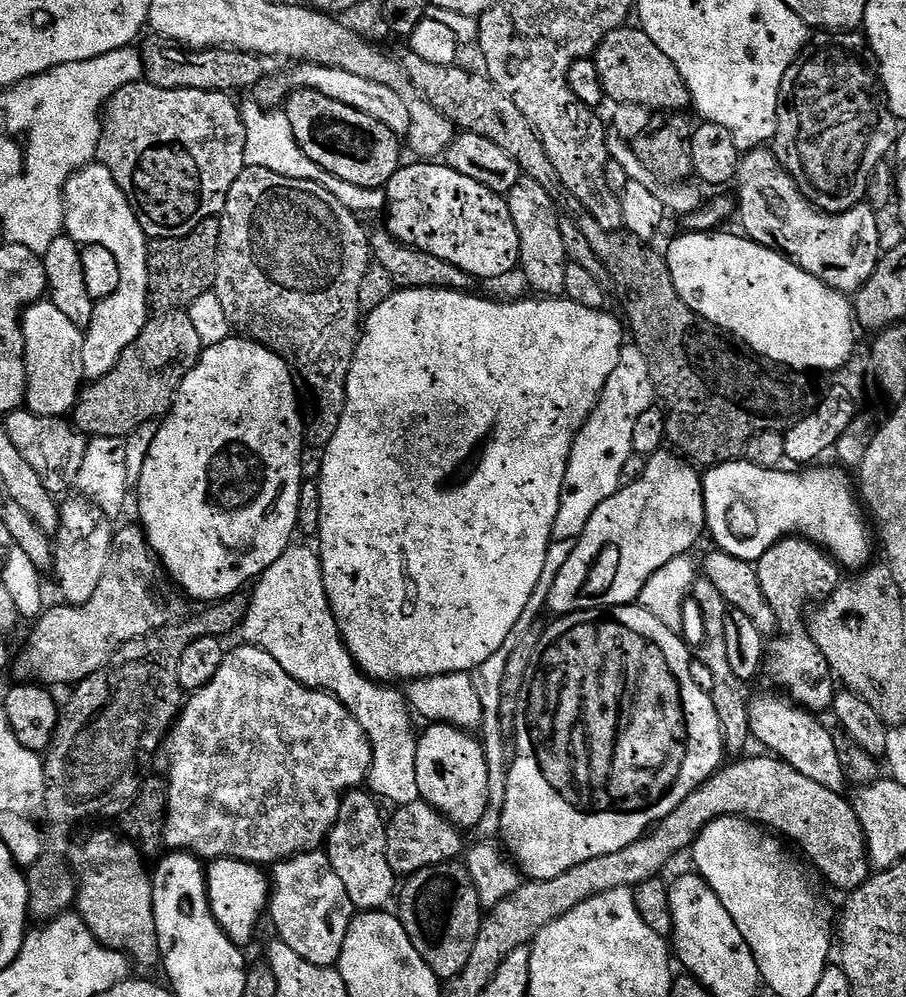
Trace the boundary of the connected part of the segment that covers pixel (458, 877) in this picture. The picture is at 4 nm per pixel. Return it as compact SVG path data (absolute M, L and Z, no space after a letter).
M449 862L430 866L426 870L416 872L403 881L398 892L398 915L406 934L410 934L410 942L414 942L414 950L426 958L430 970L439 976L441 981L453 980L466 970L466 962L470 962L470 953L474 950L474 942L478 942L478 930L482 923L482 905L478 898L478 890L470 878L467 867L460 862Z

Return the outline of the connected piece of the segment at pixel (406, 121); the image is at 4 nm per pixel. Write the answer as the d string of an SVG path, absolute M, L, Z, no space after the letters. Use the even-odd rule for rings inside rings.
M301 63L288 77L277 74L262 83L257 84L254 89L255 99L264 106L280 106L285 103L290 90L298 88L309 88L318 90L318 94L326 94L326 98L334 98L334 102L342 102L346 106L354 106L354 110L362 110L362 114L370 114L382 126L394 130L394 134L401 138L407 137L410 130L409 101L400 97L397 89L390 88L385 84L370 82L370 78L358 78L358 74L350 74L350 70L341 68L329 68L326 64Z

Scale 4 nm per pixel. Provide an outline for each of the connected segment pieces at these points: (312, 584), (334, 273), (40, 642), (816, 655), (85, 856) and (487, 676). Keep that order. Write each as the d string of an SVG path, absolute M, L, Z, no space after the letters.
M289 546L282 558L271 564L251 589L252 600L242 625L243 643L266 650L266 654L270 654L274 662L299 684L338 698L338 702L354 714L358 726L366 730L372 744L372 768L366 781L371 795L381 801L389 800L392 806L414 802L420 799L416 773L418 728L412 725L413 713L405 693L395 692L392 689L395 687L372 680L357 666L340 637L317 549L296 547Z
M245 167L244 172L234 182L234 186L230 190L228 195L228 201L224 207L222 215L219 217L220 222L220 254L216 258L216 283L214 285L214 291L218 294L218 298L222 302L222 307L226 309L226 318L230 318L233 329L241 337L249 340L256 340L259 344L265 344L271 352L276 352L279 356L283 356L284 361L287 362L288 367L292 369L293 373L308 387L308 392L312 397L309 398L309 408L306 408L306 444L309 449L317 448L317 450L323 450L327 448L330 438L338 430L340 425L340 419L344 413L344 391L346 390L346 382L348 381L348 375L350 374L350 366L352 365L352 355L356 352L356 345L362 335L362 309L358 298L358 290L362 287L362 278L366 278L370 267L370 236L364 228L359 224L357 213L346 210L346 206L342 206L342 202L338 202L338 198L334 198L334 194L330 194L330 190L322 190L322 186L318 186L314 182L302 182L298 178L282 178L282 174L274 174L274 170L262 170L261 168Z
M135 527L124 528L121 532L119 529L115 533L112 561L108 563L106 574L102 574L102 582L98 582L98 590L94 590L94 598L90 598L90 602L52 608L49 612L47 609L31 625L33 628L28 636L28 646L21 658L19 656L18 664L20 660L21 666L32 675L29 677L33 681L44 686L75 686L81 680L87 680L88 677L102 671L122 646L140 639L141 636L149 636L151 632L156 632L160 628L167 628L169 624L181 623L189 615L189 597L174 586L168 573L164 571L164 565L156 559L155 552L148 544L148 537L144 535L143 527Z
M808 538L780 540L770 550L766 550L760 560L755 561L755 566L758 582L774 610L780 631L767 645L767 663L770 668L772 664L772 672L781 684L779 687L792 700L811 713L823 714L822 712L827 713L833 707L838 693L838 681L820 647L808 636L804 607L808 600L819 601L832 595L833 590L841 583L842 568L823 547L815 546Z
M119 831L90 833L88 841L77 850L76 860L74 856L78 877L75 907L99 944L124 953L135 963L137 960L140 964L159 965L162 959L154 916L152 872L149 865L144 865L144 859L145 853Z
M564 539L553 541L551 547L547 550L546 563L543 566L542 577L538 580L538 586L535 587L533 594L530 596L530 601L526 604L518 623L502 646L482 664L478 666L470 674L474 682L474 688L478 693L478 698L481 699L483 708L483 722L480 725L481 743L484 745L484 756L487 758L488 773L490 774L488 791L488 804L486 813L482 816L478 828L476 829L477 835L484 840L495 839L500 832L501 828L501 812L502 807L505 806L506 800L506 787L509 781L509 770L513 764L515 751L511 741L506 738L506 725L501 720L501 704L502 704L502 685L506 680L506 669L510 657L514 654L515 650L521 644L522 640L529 639L532 630L540 616L544 614L547 609L550 591L554 588L554 581L558 578L558 573L562 571L562 567L566 566L566 561L574 552L574 547L577 545L577 540Z

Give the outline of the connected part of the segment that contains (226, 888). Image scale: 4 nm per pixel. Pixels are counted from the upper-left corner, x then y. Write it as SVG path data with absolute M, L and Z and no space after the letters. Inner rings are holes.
M229 856L216 858L207 865L208 897L212 913L222 926L224 933L235 944L247 946L270 908L270 876L259 864L235 860Z

